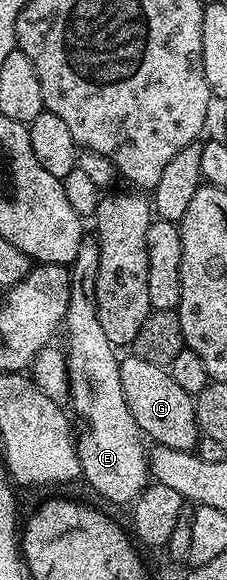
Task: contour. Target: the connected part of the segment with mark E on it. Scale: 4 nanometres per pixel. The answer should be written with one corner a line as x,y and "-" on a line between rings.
86,236
80,241
78,256
70,263
70,300
64,313
63,333
68,333
66,355
69,368
70,405
84,421
88,434
79,435
76,454
80,457
83,481
93,486
95,493
115,496
121,504
131,504
150,485
149,451
144,450
142,437
134,416
122,396
120,358
117,347
106,340
102,324
98,324
98,260
97,239

